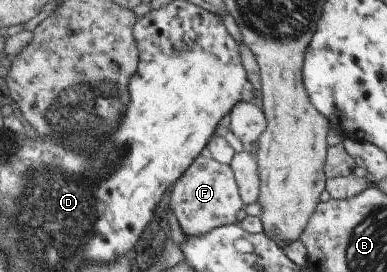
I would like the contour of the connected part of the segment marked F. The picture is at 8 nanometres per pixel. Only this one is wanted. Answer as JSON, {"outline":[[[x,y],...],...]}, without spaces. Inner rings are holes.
{"outline":[[[208,153],[200,155],[195,160],[173,186],[171,193],[170,208],[183,234],[187,236],[201,236],[221,226],[240,224],[237,222],[237,214],[247,206],[240,193],[234,169],[229,164],[214,160]]]}

